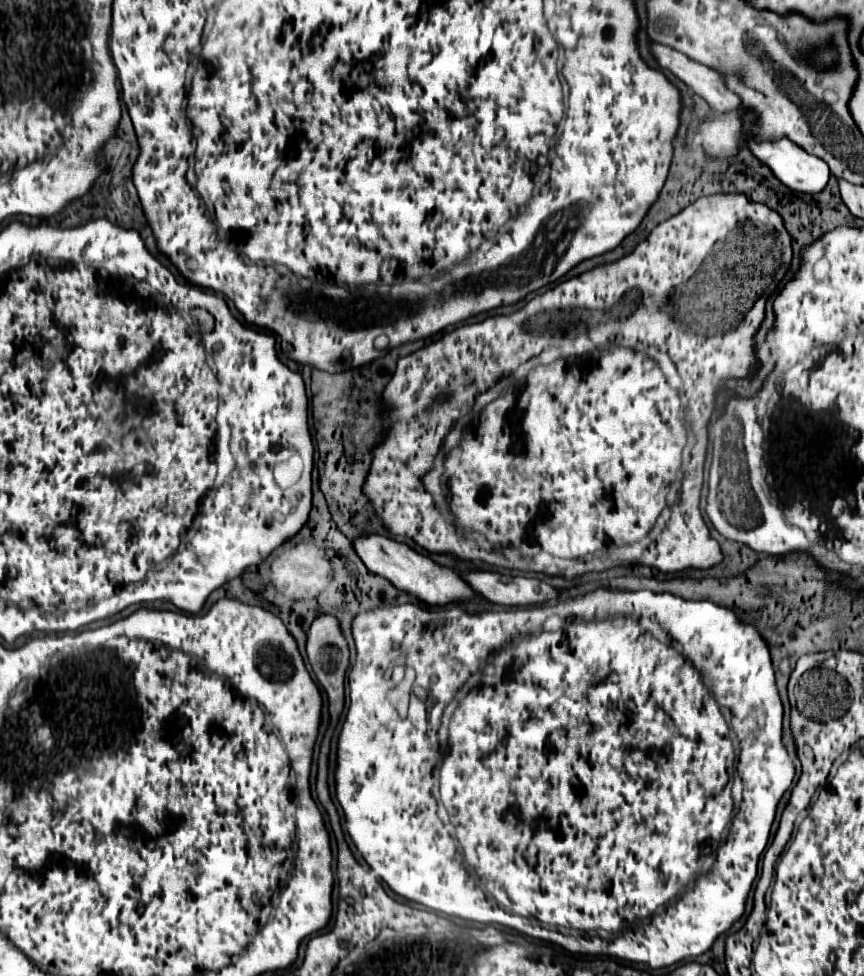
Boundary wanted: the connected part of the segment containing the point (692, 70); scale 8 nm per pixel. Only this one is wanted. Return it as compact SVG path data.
M658 42L650 44L650 52L660 68L670 70L676 78L680 78L688 88L692 88L698 96L702 96L712 110L728 112L740 104L740 98L726 90L720 74L712 68L686 58L682 52L662 46Z

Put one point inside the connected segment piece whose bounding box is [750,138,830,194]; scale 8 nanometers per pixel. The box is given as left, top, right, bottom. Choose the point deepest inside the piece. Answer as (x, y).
(802, 172)

